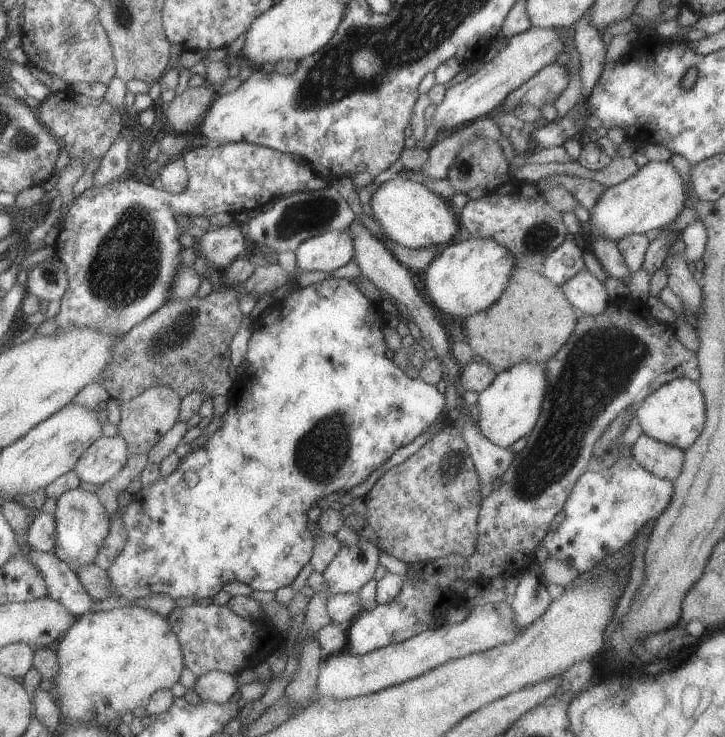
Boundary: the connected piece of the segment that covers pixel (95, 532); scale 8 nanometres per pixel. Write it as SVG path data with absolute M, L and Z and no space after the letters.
M77 489L69 490L57 498L55 511L57 539L55 553L72 570L94 563L98 550L106 543L111 516L96 493Z

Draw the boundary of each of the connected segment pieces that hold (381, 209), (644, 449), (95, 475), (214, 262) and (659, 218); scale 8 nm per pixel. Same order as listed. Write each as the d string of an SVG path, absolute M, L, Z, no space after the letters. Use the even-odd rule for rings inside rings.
M399 174L393 179L382 183L376 189L371 197L371 212L383 226L388 238L406 248L426 248L427 246L436 245L441 249L451 242L458 226L460 227L457 210L449 200L439 198L433 191L430 191L415 179L408 179Z
M644 433L631 446L631 454L648 472L671 481L680 476L685 461L685 451L680 447L670 446Z
M102 435L82 453L76 463L74 470L80 482L91 482L97 486L106 483L123 469L130 456L128 449L128 443L122 436Z
M236 223L211 227L205 236L196 238L197 254L204 254L210 267L223 271L238 257L245 256L244 236Z
M650 161L638 169L634 176L624 182L608 187L589 211L592 231L602 233L618 242L623 236L632 233L651 235L675 221L685 207L687 190L683 176L667 161Z

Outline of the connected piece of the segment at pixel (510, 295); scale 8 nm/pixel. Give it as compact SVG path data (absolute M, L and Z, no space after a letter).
M516 266L510 275L502 296L499 296L499 299L490 305L490 308L467 318L466 334L468 334L468 344L475 354L482 356L486 362L495 366L497 371L508 370L522 361L542 361L545 363L567 343L581 314L580 310L570 304L559 284L547 279L539 270L531 271Z

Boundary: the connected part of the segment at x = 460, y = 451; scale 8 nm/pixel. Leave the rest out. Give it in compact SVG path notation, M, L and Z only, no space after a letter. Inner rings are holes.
M457 419L446 422L444 429L406 461L386 471L364 496L366 518L378 533L380 548L407 565L415 562L421 565L449 554L472 556L477 551L477 520L483 496L479 474L463 439L461 424L456 422Z

